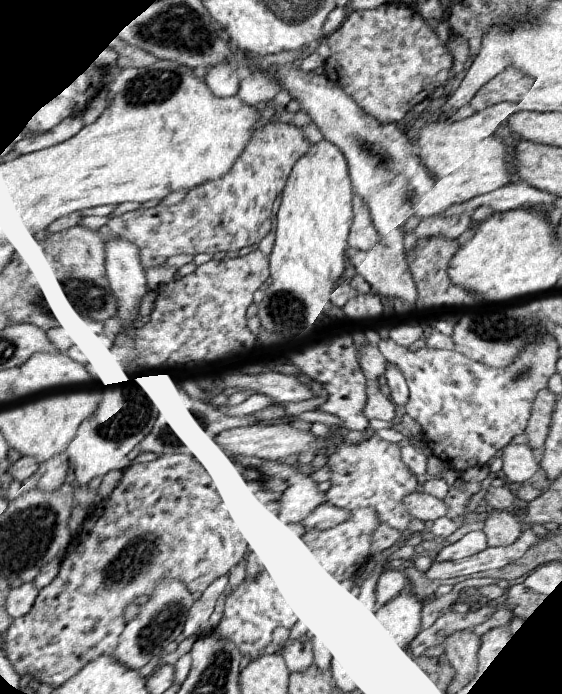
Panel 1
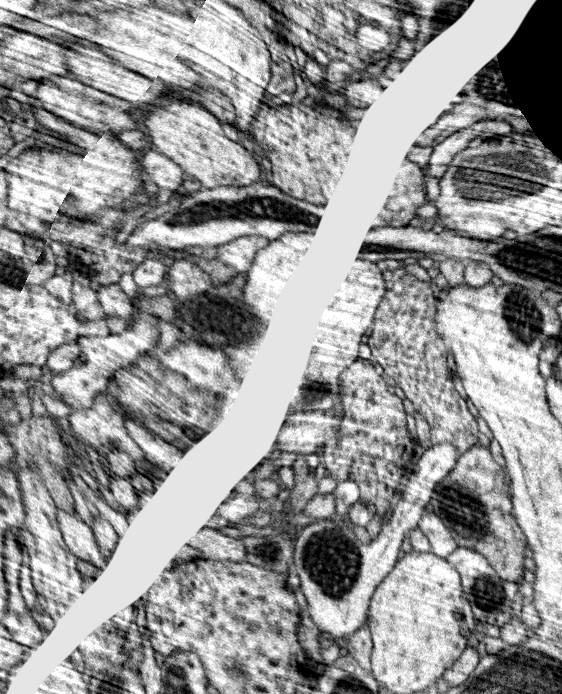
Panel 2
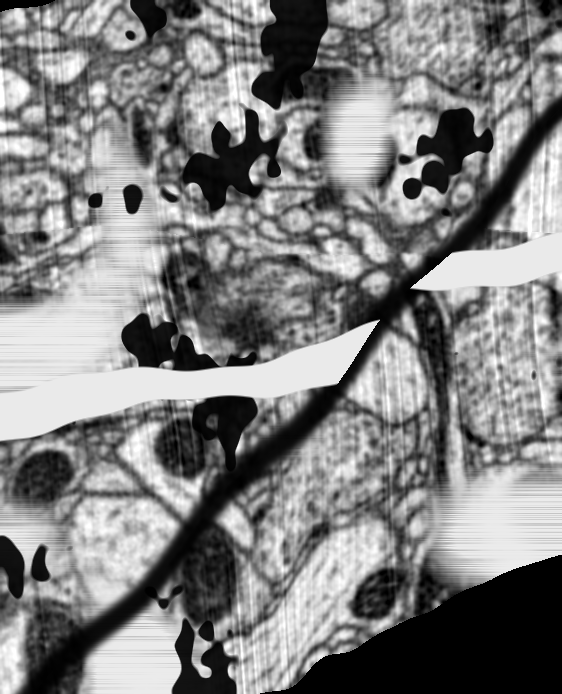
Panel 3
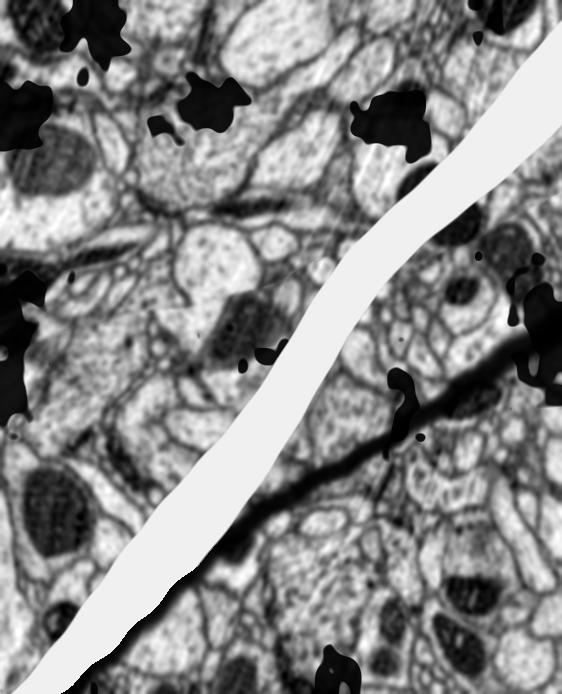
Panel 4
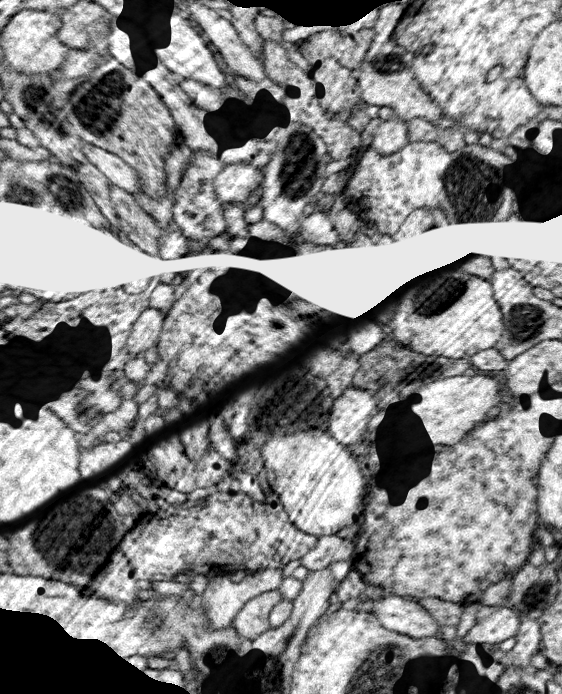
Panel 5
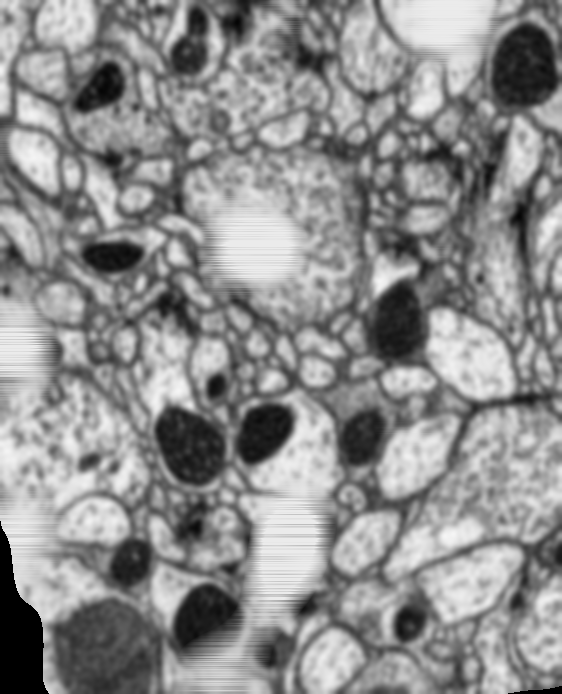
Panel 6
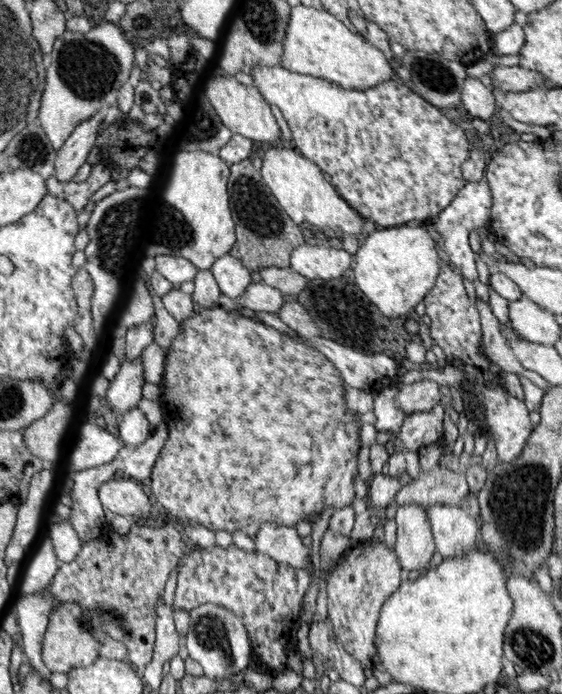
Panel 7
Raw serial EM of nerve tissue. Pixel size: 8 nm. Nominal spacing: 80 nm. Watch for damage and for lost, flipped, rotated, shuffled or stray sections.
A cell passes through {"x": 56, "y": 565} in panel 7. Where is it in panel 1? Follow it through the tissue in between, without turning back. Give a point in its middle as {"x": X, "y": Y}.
{"x": 395, "y": 624}

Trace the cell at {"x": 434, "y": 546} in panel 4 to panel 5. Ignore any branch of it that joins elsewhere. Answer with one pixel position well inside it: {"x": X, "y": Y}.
{"x": 125, "y": 177}

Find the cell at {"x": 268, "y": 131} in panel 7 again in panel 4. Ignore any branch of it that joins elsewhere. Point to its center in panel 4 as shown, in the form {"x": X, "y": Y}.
{"x": 362, "y": 75}

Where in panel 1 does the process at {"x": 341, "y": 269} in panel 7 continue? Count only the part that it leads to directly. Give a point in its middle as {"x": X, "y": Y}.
{"x": 361, "y": 235}

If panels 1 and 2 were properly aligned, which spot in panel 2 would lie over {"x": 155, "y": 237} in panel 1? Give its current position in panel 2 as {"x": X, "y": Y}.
{"x": 441, "y": 415}

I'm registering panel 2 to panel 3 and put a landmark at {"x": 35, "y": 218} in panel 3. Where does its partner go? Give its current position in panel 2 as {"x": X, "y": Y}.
{"x": 81, "y": 566}

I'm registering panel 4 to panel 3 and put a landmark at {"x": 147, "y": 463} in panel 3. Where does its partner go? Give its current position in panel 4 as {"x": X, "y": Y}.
{"x": 230, "y": 581}

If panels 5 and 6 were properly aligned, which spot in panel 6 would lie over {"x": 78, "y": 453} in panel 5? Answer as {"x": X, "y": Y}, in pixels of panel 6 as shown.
{"x": 421, "y": 58}

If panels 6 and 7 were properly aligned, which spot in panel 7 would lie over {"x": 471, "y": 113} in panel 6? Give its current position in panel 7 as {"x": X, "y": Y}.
{"x": 457, "y": 478}

